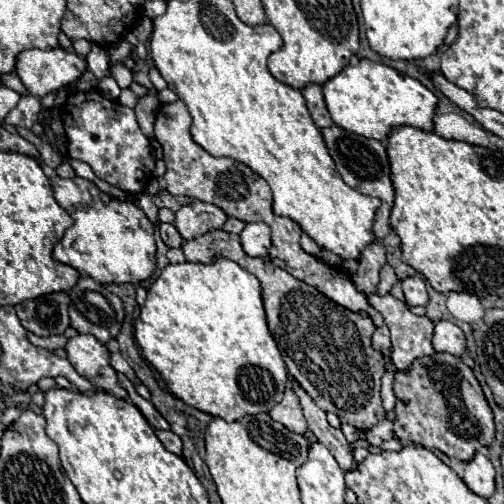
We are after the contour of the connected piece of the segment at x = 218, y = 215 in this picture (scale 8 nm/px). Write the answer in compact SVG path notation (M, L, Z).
M193 202L181 206L181 210L175 214L175 228L185 240L193 240L205 232L223 228L227 216L221 208L207 202Z

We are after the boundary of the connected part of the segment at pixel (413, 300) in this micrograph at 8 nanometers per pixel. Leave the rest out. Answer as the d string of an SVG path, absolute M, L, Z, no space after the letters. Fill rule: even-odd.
M405 278L401 282L401 288L403 288L403 294L405 294L407 304L425 306L429 302L427 288L425 288L425 282L421 278Z

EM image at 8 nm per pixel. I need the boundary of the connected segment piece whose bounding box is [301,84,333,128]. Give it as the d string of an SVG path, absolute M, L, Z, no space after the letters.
M311 84L311 86L303 88L301 92L303 92L303 98L307 100L307 108L309 108L309 112L311 112L313 122L315 122L319 128L329 128L329 126L333 124L333 120L331 120L331 116L329 116L329 112L327 112L321 86Z

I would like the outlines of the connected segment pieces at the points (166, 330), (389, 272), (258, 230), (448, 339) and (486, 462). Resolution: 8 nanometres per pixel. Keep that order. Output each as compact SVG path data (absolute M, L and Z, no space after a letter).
M217 258L213 264L169 264L147 290L145 306L135 322L135 338L143 358L159 372L167 388L185 404L227 422L247 414L269 412L283 398L287 368L267 328L261 282L239 264Z
M385 264L385 266L381 268L381 284L379 284L379 290L391 290L397 282L399 282L399 280L397 280L393 268L391 268L389 264Z
M263 222L245 224L245 228L241 232L241 242L243 242L243 250L249 256L267 258L269 250L271 250L271 228Z
M439 320L435 324L433 346L437 352L449 352L457 358L461 358L467 352L467 340L463 330L449 320Z
M477 452L473 460L465 464L463 480L481 498L491 498L495 492L495 468L491 460L483 452Z

